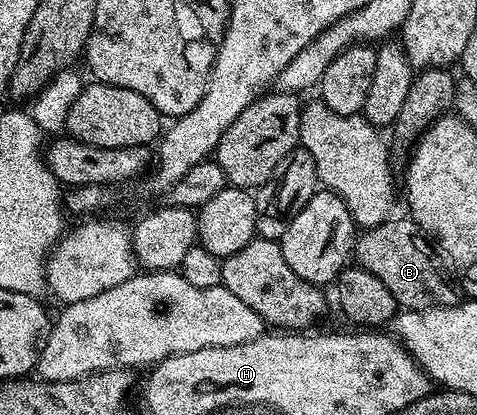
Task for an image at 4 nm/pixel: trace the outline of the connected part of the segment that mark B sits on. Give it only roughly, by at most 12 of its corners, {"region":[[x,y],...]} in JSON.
{"region":[[414,220],[366,229],[358,267],[389,286],[400,309],[460,303]]}

